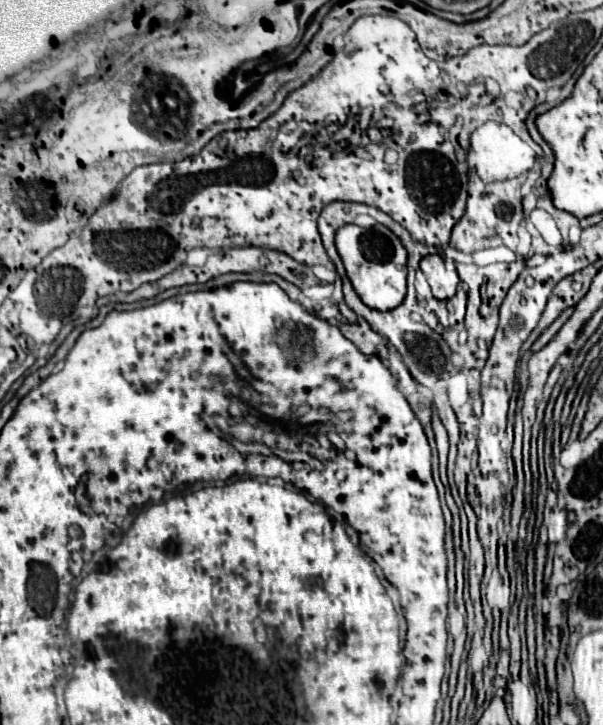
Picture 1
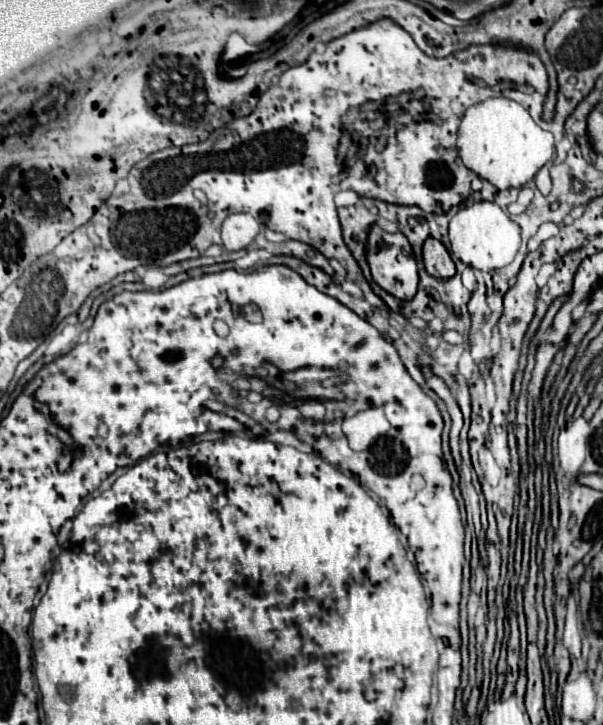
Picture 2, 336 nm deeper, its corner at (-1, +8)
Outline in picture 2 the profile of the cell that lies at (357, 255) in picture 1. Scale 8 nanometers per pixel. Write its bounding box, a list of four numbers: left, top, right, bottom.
[365,225,419,301]

